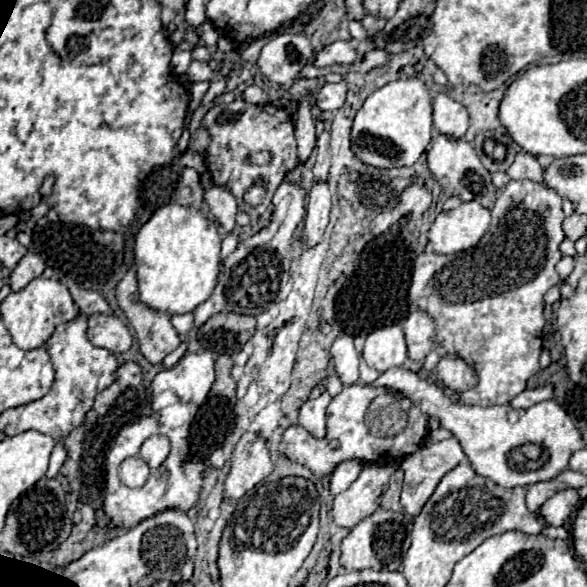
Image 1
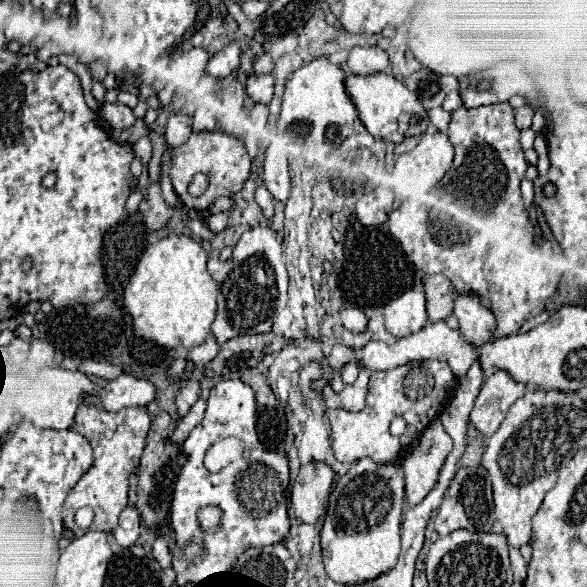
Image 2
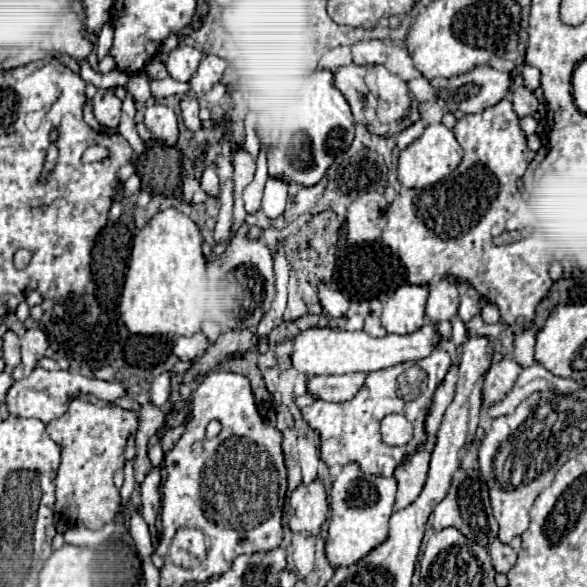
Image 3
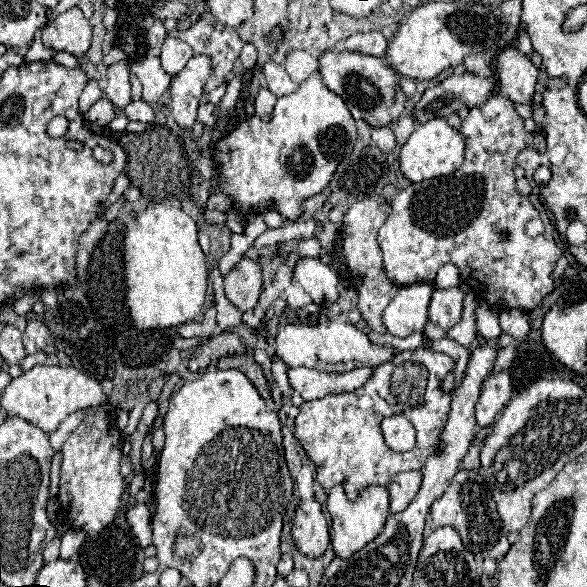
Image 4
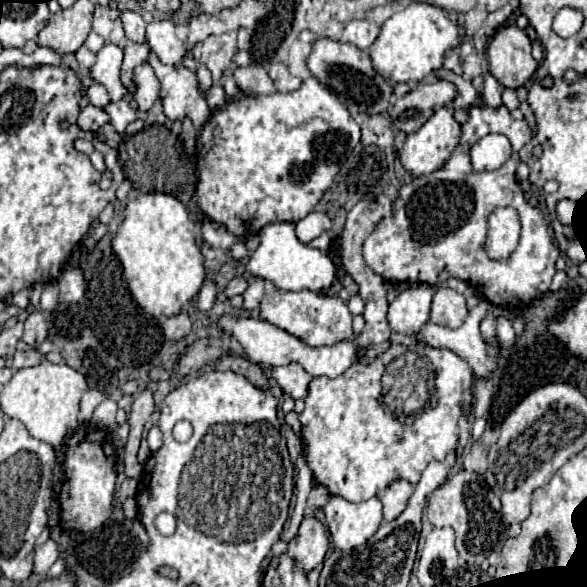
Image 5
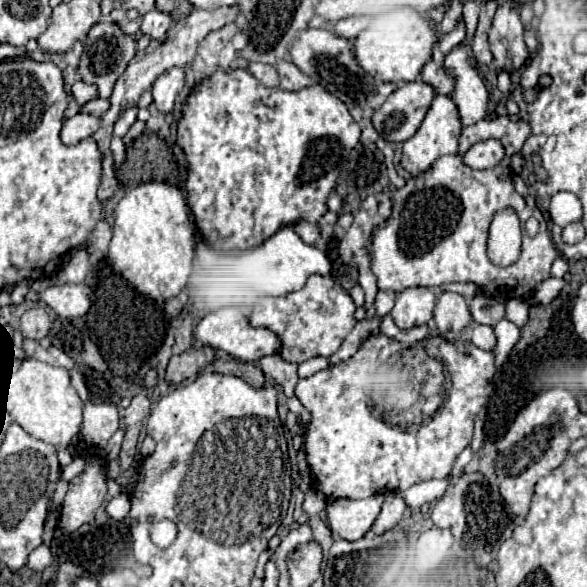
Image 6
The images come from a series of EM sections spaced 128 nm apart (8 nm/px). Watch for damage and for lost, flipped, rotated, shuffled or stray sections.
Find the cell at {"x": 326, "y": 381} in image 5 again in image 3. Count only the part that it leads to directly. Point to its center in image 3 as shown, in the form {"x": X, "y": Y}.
{"x": 350, "y": 432}

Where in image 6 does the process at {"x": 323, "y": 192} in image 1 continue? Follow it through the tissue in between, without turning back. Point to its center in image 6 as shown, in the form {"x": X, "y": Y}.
{"x": 268, "y": 75}

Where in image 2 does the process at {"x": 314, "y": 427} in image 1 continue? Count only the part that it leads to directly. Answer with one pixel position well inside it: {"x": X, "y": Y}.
{"x": 353, "y": 398}

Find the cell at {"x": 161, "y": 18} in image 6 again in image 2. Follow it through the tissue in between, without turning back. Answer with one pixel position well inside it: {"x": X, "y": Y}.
{"x": 187, "y": 70}

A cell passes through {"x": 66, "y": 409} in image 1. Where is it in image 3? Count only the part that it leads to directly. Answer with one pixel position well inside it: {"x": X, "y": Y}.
{"x": 93, "y": 438}

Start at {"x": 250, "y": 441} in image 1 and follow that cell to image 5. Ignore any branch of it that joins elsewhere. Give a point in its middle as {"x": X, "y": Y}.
{"x": 308, "y": 550}

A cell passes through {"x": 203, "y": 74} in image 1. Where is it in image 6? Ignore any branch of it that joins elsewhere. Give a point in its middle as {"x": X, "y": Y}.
{"x": 83, "y": 126}

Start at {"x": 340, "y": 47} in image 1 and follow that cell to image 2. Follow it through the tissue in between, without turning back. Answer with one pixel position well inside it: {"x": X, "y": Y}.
{"x": 224, "y": 63}

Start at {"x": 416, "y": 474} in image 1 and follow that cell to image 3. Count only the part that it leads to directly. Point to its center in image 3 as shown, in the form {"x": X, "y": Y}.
{"x": 504, "y": 375}

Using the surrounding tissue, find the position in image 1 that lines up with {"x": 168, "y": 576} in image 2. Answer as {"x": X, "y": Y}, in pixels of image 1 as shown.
{"x": 74, "y": 511}

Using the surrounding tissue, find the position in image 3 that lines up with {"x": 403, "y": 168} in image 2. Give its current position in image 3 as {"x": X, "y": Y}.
{"x": 408, "y": 168}

